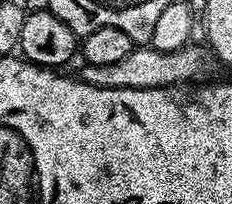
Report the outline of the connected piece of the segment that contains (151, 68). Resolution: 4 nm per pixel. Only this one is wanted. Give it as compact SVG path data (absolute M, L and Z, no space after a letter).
M189 44L174 52L158 52L151 48L134 48L130 56L118 60L115 64L101 66L81 65L78 71L80 81L91 86L102 88L158 88L159 86L175 86L177 84L192 84L197 80L204 80L214 65L214 58L203 45Z

